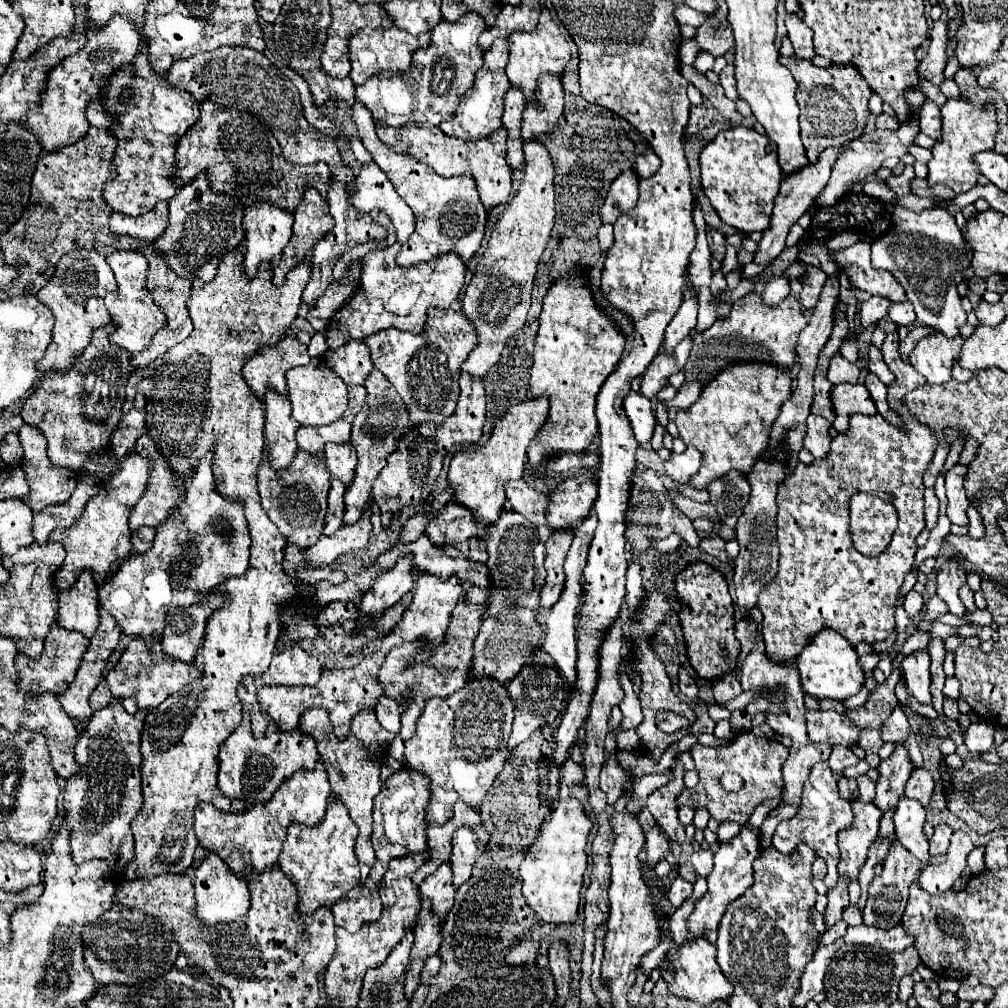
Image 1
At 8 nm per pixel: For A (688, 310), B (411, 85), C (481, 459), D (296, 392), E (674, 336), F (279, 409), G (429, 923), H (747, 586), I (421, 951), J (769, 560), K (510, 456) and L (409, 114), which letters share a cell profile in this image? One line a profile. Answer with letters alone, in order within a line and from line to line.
A E
B L
C K
D
F
G I
H J

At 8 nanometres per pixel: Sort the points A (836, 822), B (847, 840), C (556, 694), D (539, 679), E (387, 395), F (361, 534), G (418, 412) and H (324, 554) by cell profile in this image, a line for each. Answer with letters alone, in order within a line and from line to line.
A
B
C D
E
F H
G

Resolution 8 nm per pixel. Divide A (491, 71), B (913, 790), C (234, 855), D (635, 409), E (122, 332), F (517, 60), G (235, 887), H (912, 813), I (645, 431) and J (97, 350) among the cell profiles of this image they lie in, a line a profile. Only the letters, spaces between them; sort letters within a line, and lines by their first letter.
A
B
C
D I
E
F
G
H
J

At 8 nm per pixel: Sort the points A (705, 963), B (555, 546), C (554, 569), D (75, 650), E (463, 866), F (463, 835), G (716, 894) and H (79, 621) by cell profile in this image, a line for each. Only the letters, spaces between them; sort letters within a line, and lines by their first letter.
A
B C
D
E F
G
H

